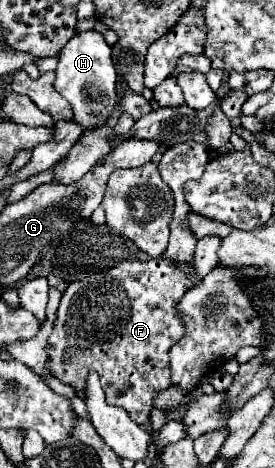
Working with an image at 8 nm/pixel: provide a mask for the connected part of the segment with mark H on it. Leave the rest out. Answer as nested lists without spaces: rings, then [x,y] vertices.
[[[97,31],[77,33],[59,53],[55,89],[69,101],[73,107],[73,117],[83,129],[91,129],[93,125],[101,125],[105,117],[109,117],[109,109],[117,103],[115,81],[117,71],[113,65],[113,47],[103,39]]]

